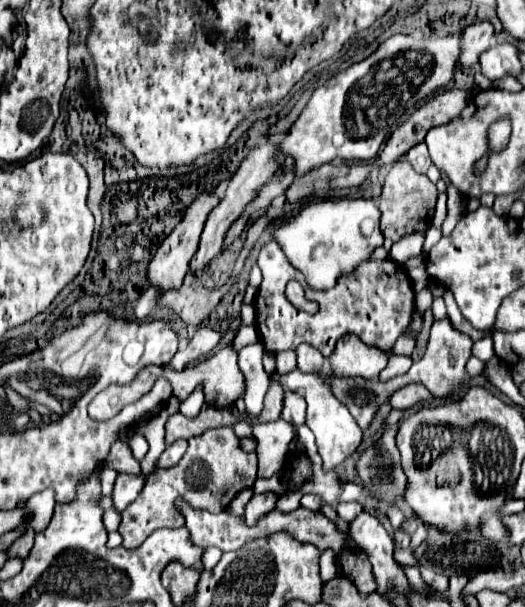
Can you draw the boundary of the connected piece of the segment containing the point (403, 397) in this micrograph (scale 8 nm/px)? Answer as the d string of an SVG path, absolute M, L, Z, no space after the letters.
M407 384L403 388L399 388L393 396L391 396L391 406L393 408L411 408L419 402L427 402L431 404L435 400L435 396L423 386L423 384Z

